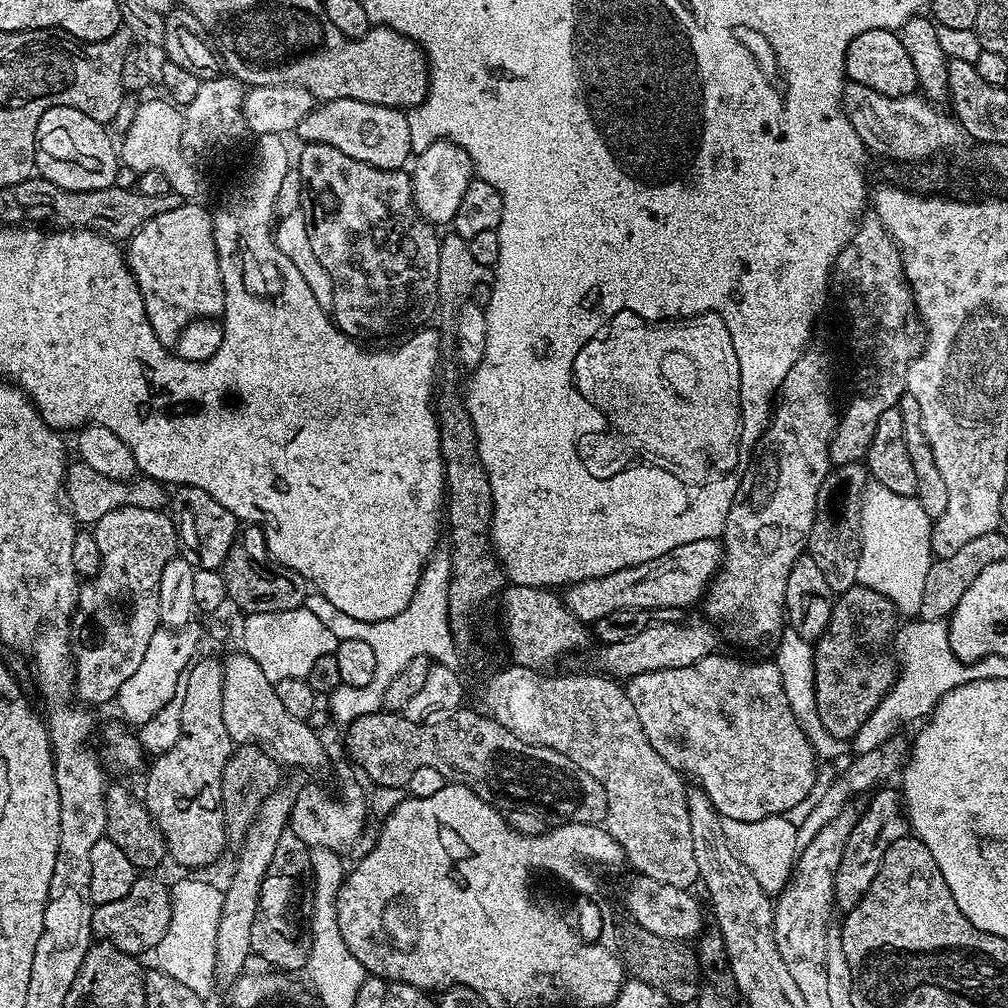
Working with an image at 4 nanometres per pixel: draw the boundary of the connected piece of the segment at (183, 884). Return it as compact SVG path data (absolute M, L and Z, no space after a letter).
M180 880L176 885L174 883L171 885L170 891L172 893L170 926L166 930L162 942L158 942L158 946L154 950L155 963L166 974L170 974L170 978L178 978L178 982L182 982L182 986L190 986L190 990L194 990L199 996L207 997L212 984L217 983L216 939L218 938L218 918L222 918L224 893L219 887L216 889L214 885L207 884L204 880Z

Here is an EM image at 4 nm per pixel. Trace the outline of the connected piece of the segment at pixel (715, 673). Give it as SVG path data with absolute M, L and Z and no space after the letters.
M713 654L690 666L682 666L674 670L654 670L631 677L627 681L626 691L638 714L638 722L642 722L642 730L650 744L654 746L654 750L658 750L658 754L662 754L662 758L666 758L666 762L671 768L675 768L685 777L691 778L693 776L700 783L697 785L707 794L721 817L738 819L739 822L757 822L758 819L791 813L792 808L798 806L798 802L802 802L806 798L806 794L810 794L810 790L816 784L818 757L786 700L786 694L783 693L782 674L779 673L778 666L771 659L735 660L732 656L720 655Z

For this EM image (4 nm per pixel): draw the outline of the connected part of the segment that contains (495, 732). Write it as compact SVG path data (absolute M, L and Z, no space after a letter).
M387 710L363 716L346 728L348 748L353 756L351 759L358 765L361 773L364 771L373 780L373 785L382 788L404 788L410 782L414 770L421 769L422 766L432 766L448 782L468 785L470 790L474 790L474 794L478 794L478 798L501 810L530 810L531 813L540 814L548 822L556 824L603 825L607 821L606 790L602 790L600 783L590 778L586 770L570 762L566 754L558 754L558 750L550 750L541 744L522 742L522 738L510 734L506 726L502 726L483 711L480 712L461 710L450 718L433 724L410 722L407 716Z

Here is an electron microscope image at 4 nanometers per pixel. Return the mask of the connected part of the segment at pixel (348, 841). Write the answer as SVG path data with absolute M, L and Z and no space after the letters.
M340 763L334 772L340 788L338 798L318 784L300 786L296 791L288 828L309 847L318 846L339 852L345 851L344 848L352 845L364 828L369 815L368 794L356 778L358 774L355 767L351 763L348 764Z

